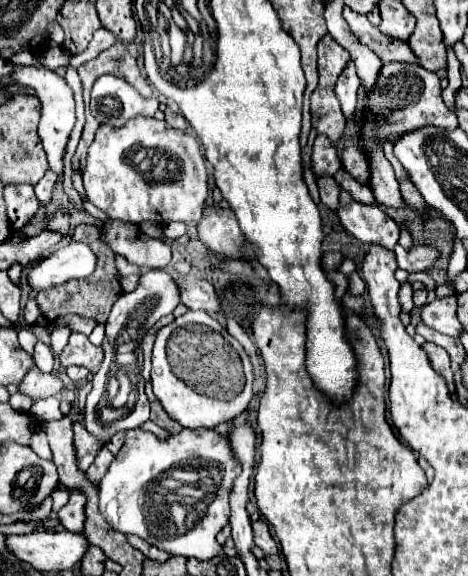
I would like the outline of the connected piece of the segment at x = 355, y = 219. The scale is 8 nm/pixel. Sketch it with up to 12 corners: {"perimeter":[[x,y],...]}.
{"perimeter":[[346,190],[342,226],[366,244],[394,250],[398,224],[378,206],[354,202]]}

